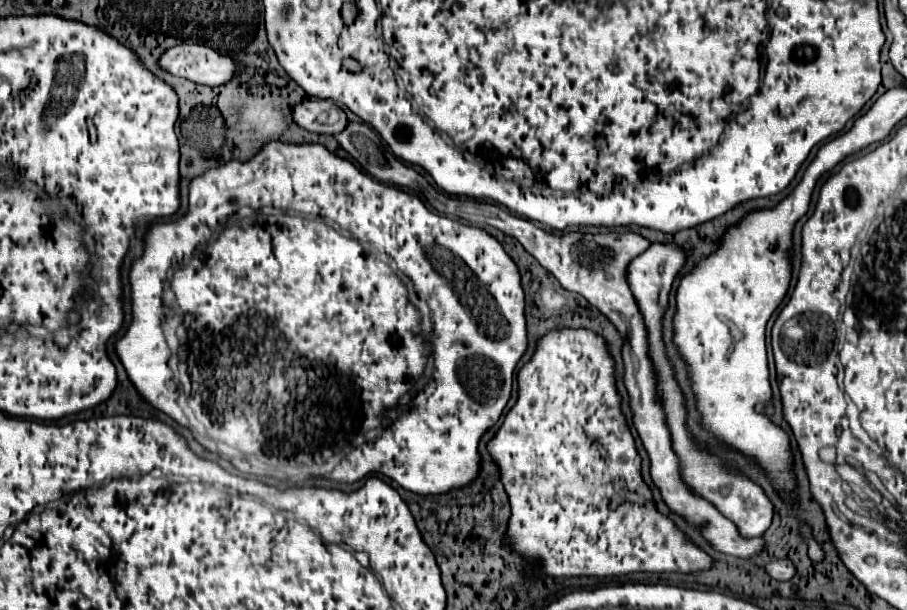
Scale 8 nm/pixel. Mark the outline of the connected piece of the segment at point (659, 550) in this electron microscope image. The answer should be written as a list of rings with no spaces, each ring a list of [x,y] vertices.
[[[586,329],[550,331],[538,341],[538,349],[528,365],[520,369],[518,387],[516,405],[488,443],[512,505],[506,541],[518,553],[532,561],[542,561],[540,573],[550,577],[606,577],[676,569],[692,573],[710,569],[712,557],[686,541],[674,523],[660,515],[652,503],[652,493],[640,477],[641,458],[634,447],[634,437],[620,411],[620,395],[614,387],[614,363],[600,337],[594,337]]]

